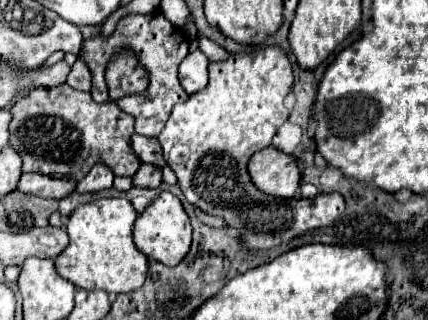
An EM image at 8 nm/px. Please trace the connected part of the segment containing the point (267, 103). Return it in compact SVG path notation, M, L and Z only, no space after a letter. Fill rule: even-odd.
M268 46L264 50L254 50L250 54L232 54L226 62L210 62L208 86L202 92L192 94L188 102L176 104L166 122L166 128L158 136L164 150L164 160L178 176L178 184L188 202L198 204L208 214L214 214L218 208L238 208L240 212L248 208L248 212L242 218L242 234L240 234L240 242L248 250L268 250L286 244L308 230L332 224L346 208L344 198L338 192L322 192L316 194L314 198L282 200L280 196L262 194L262 190L254 188L254 182L250 180L248 174L250 156L270 146L278 128L288 120L290 112L284 106L284 98L288 96L290 90L292 90L292 66L280 48ZM206 156L212 156L212 160L208 164L202 164ZM226 156L228 162L224 164L222 160Z

